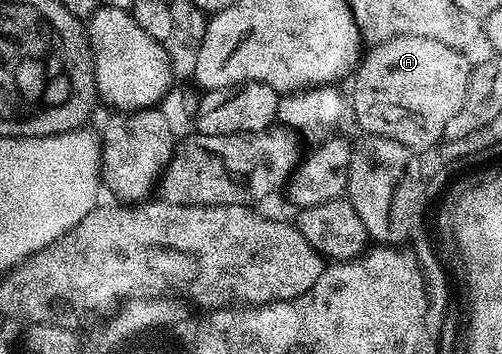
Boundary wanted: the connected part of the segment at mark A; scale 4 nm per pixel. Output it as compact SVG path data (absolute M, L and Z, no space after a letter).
M421 35L394 37L388 41L382 41L379 45L371 45L369 51L371 53L364 52L362 54L361 60L354 70L353 80L355 79L355 82L351 85L351 97L349 93L349 109L350 112L351 109L355 112L356 123L364 129L362 131L364 134L393 139L416 151L424 151L423 149L431 148L431 150L434 150L444 140L443 132L445 131L445 126L449 124L449 118L460 109L461 103L465 103L465 87L469 87L469 75L473 68L472 62L460 50L453 47L445 47L445 43L437 43L437 39L425 39Z

